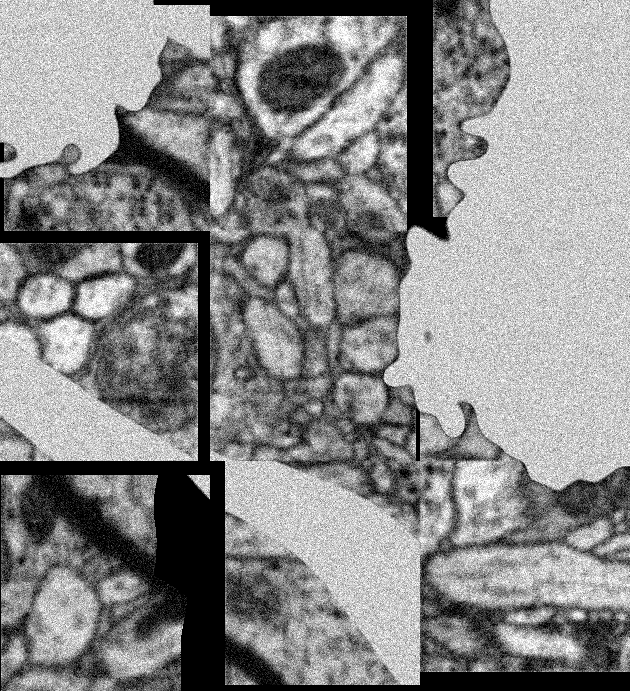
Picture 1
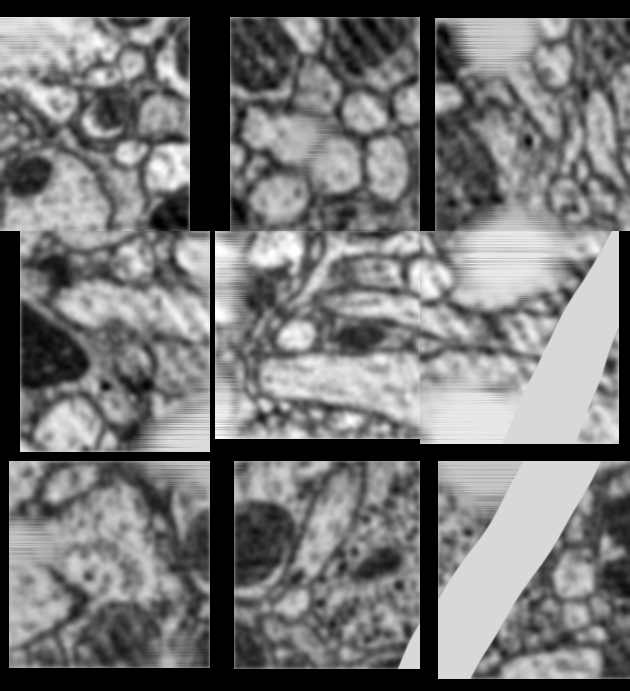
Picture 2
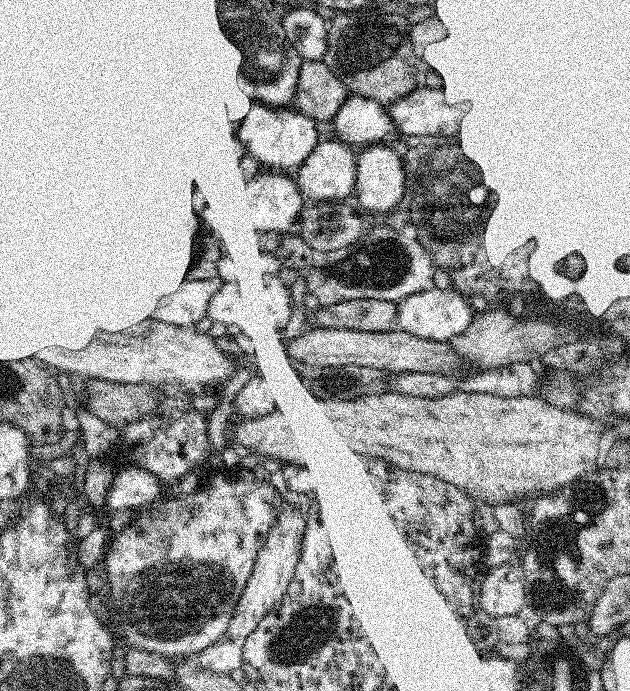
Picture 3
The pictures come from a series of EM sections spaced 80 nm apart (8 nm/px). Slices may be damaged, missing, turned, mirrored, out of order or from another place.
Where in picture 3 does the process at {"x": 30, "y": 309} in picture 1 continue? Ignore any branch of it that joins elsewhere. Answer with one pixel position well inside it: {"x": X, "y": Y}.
{"x": 361, "y": 121}

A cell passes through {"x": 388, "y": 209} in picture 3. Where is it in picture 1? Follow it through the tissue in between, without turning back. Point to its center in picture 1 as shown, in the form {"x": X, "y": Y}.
{"x": 65, "y": 339}

